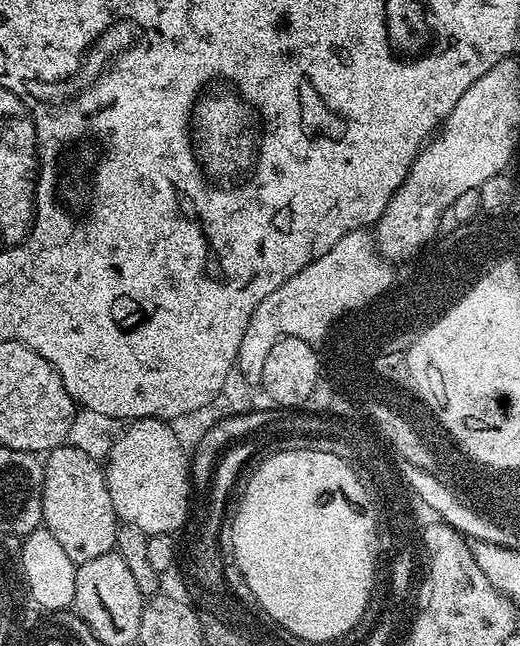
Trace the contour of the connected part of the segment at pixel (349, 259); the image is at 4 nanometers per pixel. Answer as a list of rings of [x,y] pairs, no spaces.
[[[357,230],[347,232],[322,258],[310,262],[294,278],[282,282],[274,294],[266,294],[262,302],[254,310],[254,314],[248,319],[246,334],[242,334],[242,346],[238,346],[238,358],[235,367],[241,372],[253,386],[259,385],[262,378],[262,370],[254,370],[254,364],[262,360],[264,352],[258,352],[256,348],[270,348],[268,340],[272,332],[272,324],[282,330],[284,336],[290,338],[302,338],[306,343],[316,337],[321,337],[325,325],[333,320],[337,312],[342,308],[348,308],[348,304],[360,304],[360,300],[368,300],[368,296],[376,296],[384,284],[388,284],[388,272],[380,268],[379,260],[373,256],[369,243],[373,237],[367,231]]]

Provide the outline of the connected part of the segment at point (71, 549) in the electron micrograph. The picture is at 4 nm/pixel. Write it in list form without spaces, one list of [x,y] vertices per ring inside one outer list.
[[[61,446],[47,453],[43,466],[43,527],[54,534],[62,550],[66,550],[67,556],[78,566],[113,551],[118,544],[118,521],[101,461],[78,448]]]

